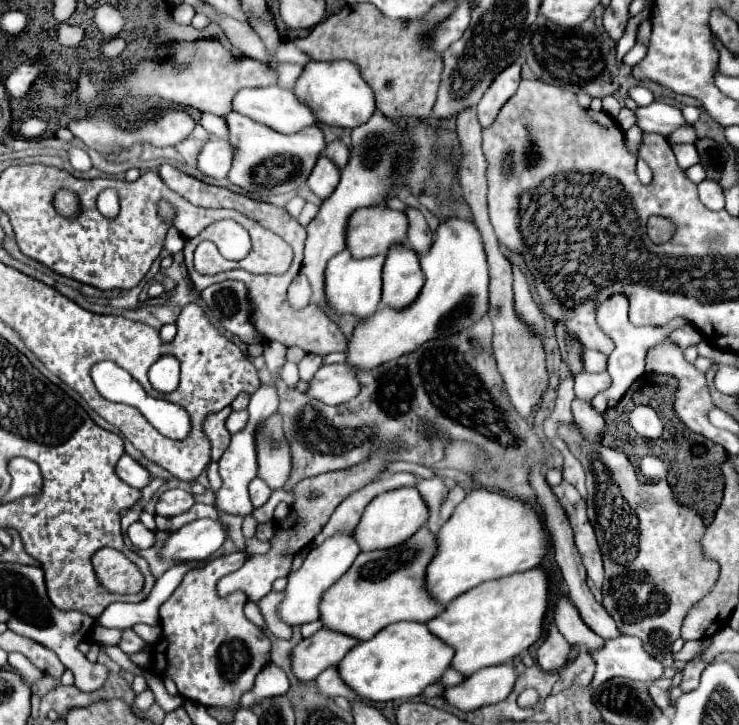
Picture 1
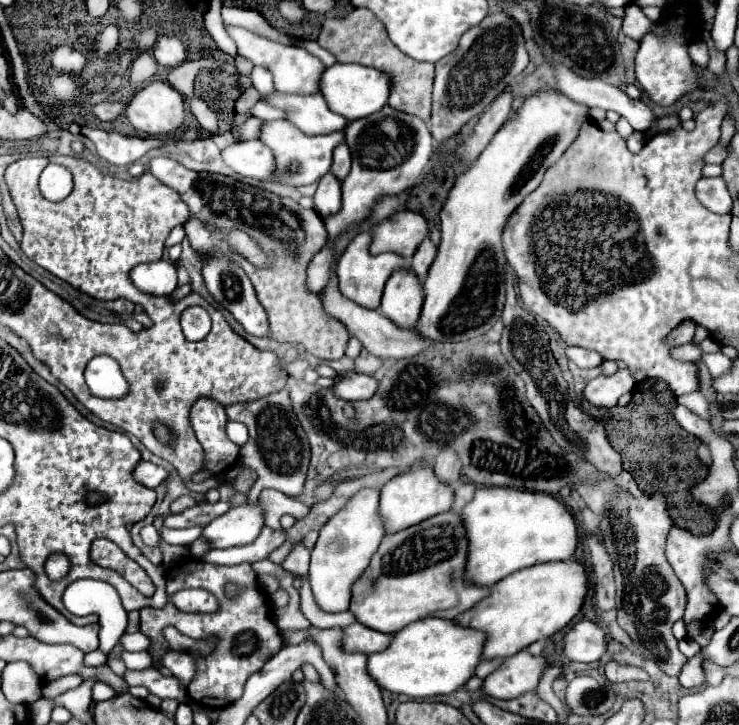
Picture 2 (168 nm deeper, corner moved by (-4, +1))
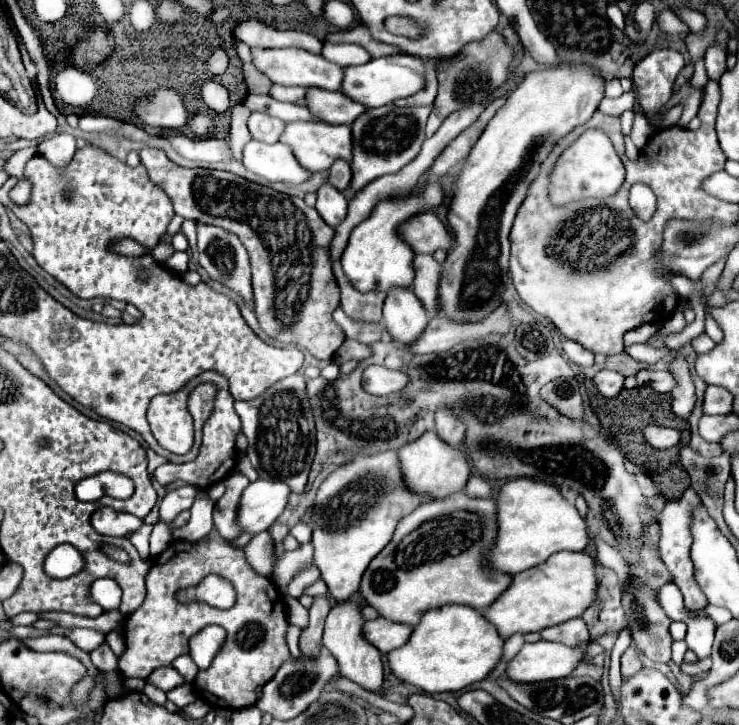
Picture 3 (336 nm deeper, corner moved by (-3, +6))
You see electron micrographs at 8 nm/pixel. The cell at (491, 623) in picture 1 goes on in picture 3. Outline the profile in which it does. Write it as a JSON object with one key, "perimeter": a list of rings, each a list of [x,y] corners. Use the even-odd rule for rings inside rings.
{"perimeter":[[[560,551],[546,559],[542,565],[530,567],[512,577],[512,585],[490,605],[482,615],[494,623],[502,639],[510,639],[514,633],[532,633],[580,617],[584,609],[596,599],[596,575],[594,559],[586,553]]]}

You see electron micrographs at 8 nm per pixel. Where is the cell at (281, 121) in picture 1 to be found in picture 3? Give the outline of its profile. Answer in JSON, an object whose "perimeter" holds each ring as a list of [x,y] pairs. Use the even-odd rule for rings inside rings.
{"perimeter":[[[320,87],[306,89],[306,107],[316,119],[330,125],[352,125],[356,117],[366,111],[364,105],[348,99],[340,91],[326,91]]]}

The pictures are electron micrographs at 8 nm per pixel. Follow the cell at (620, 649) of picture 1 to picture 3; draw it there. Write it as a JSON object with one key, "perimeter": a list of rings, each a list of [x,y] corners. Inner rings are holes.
{"perimeter":[[[576,617],[576,619],[564,621],[560,625],[548,627],[544,631],[540,631],[540,635],[546,641],[558,641],[558,643],[562,643],[566,647],[572,647],[572,649],[590,641],[590,633],[588,633],[588,627],[582,621],[582,617]]]}

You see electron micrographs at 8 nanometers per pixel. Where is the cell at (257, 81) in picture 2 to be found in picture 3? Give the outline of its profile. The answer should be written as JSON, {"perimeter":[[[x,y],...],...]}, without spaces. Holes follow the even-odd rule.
{"perimeter":[[[272,85],[270,87],[270,95],[278,101],[290,101],[296,103],[298,99],[304,97],[304,89],[302,87],[282,87],[282,85]]]}

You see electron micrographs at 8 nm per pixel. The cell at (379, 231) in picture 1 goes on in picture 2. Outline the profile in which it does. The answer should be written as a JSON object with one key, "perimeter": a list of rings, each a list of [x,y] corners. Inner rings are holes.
{"perimeter":[[[399,210],[387,222],[371,228],[371,252],[395,252],[407,260],[413,258],[419,244],[429,236],[427,218],[413,210]]]}

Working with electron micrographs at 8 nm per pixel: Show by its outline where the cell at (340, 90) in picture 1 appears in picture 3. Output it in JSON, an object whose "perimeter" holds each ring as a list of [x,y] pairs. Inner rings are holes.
{"perimeter":[[[388,55],[380,59],[372,59],[364,65],[352,65],[344,69],[344,79],[340,85],[340,93],[346,97],[366,105],[366,107],[382,107],[396,99],[414,95],[424,85],[424,65],[414,55]]]}

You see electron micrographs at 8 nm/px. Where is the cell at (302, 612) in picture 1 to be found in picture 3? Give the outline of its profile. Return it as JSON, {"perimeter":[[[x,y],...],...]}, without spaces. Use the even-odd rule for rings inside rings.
{"perimeter":[[[384,451],[378,455],[370,455],[370,457],[354,457],[350,463],[338,467],[334,473],[328,475],[328,479],[318,489],[310,523],[314,523],[312,525],[314,565],[320,569],[320,575],[326,581],[328,591],[336,601],[346,601],[358,591],[360,579],[368,563],[388,545],[398,521],[404,515],[412,513],[424,501],[426,497],[412,495],[404,487],[404,481],[398,469],[396,451]]]}

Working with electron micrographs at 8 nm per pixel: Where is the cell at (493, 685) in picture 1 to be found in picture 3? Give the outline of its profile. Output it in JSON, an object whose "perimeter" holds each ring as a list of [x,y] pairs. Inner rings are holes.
{"perimeter":[[[538,641],[524,643],[520,653],[508,663],[506,675],[510,681],[532,683],[532,681],[552,681],[570,675],[570,671],[580,663],[586,645],[580,649],[570,649],[560,643]]]}

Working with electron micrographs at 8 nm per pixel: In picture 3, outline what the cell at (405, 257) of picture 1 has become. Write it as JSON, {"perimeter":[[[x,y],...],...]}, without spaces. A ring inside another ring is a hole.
{"perimeter":[[[398,287],[388,291],[382,323],[396,343],[414,343],[428,325],[428,321],[430,315],[426,313],[426,309],[422,309],[422,301],[414,297],[414,291],[410,287]]]}

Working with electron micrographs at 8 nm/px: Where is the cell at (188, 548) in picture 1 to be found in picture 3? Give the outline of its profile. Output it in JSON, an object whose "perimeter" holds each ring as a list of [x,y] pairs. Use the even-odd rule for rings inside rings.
{"perimeter":[[[258,479],[250,483],[242,493],[236,517],[242,533],[256,535],[260,531],[266,531],[282,513],[288,495],[290,489],[282,481]]]}

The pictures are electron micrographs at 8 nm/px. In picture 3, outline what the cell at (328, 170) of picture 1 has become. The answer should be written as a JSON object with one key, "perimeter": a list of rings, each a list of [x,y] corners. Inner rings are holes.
{"perimeter":[[[324,183],[318,191],[316,191],[318,199],[316,199],[316,211],[320,213],[320,217],[330,225],[336,227],[344,217],[346,217],[346,207],[348,201],[344,197],[342,191],[334,189],[334,185]]]}

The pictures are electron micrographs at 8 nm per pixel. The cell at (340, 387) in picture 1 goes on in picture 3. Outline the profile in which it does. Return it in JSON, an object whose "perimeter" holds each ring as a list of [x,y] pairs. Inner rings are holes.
{"perimeter":[[[380,365],[366,367],[362,377],[362,389],[370,395],[388,395],[394,391],[400,391],[406,383],[408,383],[406,373],[392,371]]]}

